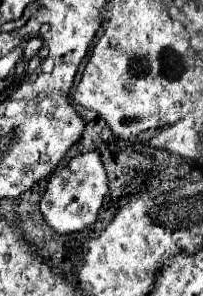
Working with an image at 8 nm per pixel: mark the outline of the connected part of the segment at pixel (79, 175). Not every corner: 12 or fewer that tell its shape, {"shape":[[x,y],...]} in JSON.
{"shape":[[100,155],[70,159],[40,199],[60,235],[96,221],[108,179]]}

